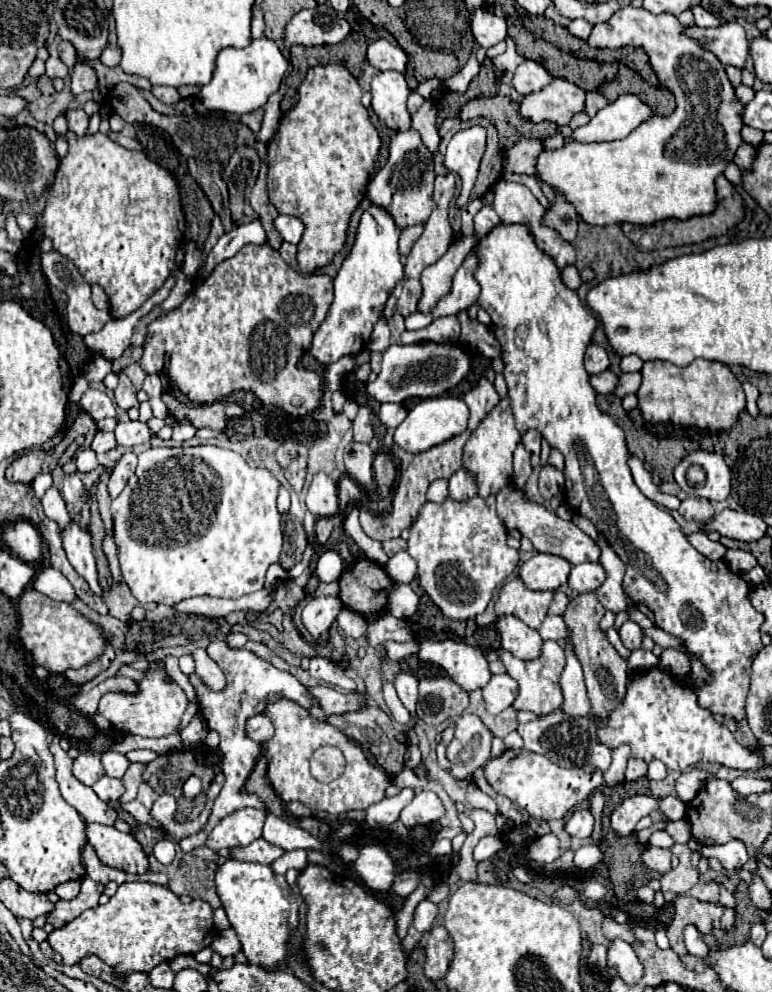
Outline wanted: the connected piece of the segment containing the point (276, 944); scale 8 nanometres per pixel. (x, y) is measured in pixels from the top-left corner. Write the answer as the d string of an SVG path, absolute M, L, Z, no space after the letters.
M226 861L216 871L214 883L248 963L264 965L268 969L278 967L286 957L290 933L298 925L298 903L284 875L274 873L268 865Z

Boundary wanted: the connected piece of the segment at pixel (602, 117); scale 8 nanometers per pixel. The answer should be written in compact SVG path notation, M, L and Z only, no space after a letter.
M622 95L614 103L608 103L602 111L598 111L598 115L594 115L592 121L586 127L574 129L570 139L576 139L576 141L616 141L616 139L624 139L640 123L648 121L652 115L654 115L652 109L644 101L640 101L636 95Z

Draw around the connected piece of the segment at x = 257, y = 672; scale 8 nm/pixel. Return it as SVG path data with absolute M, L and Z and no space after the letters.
M212 641L208 645L208 655L224 671L226 687L220 693L214 693L210 687L206 687L202 683L200 677L194 677L194 675L190 675L190 683L194 685L196 695L200 697L200 713L202 713L208 729L214 729L220 735L220 751L224 753L222 771L226 775L226 783L224 783L224 787L212 807L212 813L210 813L206 827L200 833L180 841L180 847L184 853L190 853L194 847L204 845L206 835L210 833L210 827L214 827L220 819L224 819L232 811L244 809L244 807L262 807L262 803L256 795L244 795L244 791L242 791L242 787L244 787L244 783L246 783L246 779L248 779L250 771L254 769L256 759L260 755L260 745L256 741L252 741L246 733L246 721L258 713L258 707L264 705L266 701L276 701L276 699L278 701L290 699L306 709L310 705L318 705L318 703L314 703L314 697L308 693L308 689L292 673L276 669L272 663L268 663L266 659L258 657L256 653L252 653L248 649L232 649L232 647L228 647L226 641Z

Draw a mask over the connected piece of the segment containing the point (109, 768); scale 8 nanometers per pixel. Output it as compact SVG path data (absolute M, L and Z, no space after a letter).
M106 751L102 755L102 765L108 777L116 777L122 779L122 775L126 773L126 769L130 767L130 761L122 755L122 753L114 753L114 751Z

